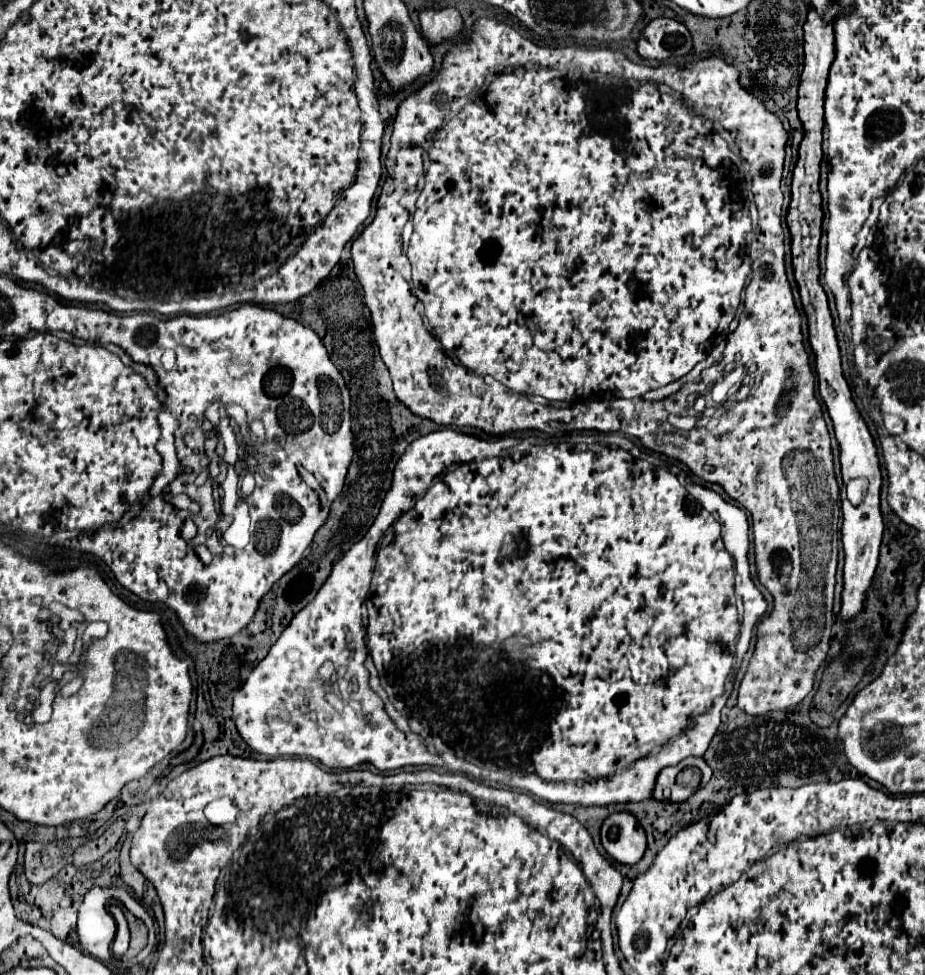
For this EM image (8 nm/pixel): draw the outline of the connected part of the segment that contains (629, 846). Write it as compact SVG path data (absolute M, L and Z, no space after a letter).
M615 811L601 825L601 845L617 863L635 865L645 853L647 837L631 813Z

